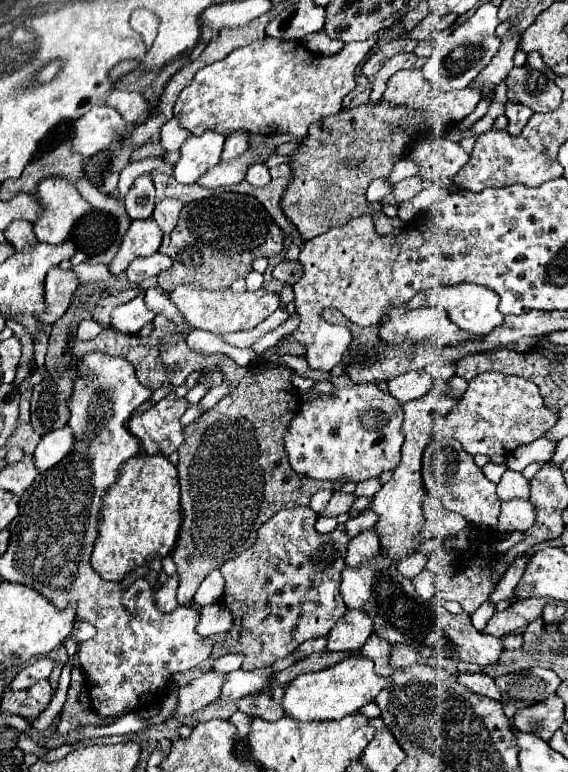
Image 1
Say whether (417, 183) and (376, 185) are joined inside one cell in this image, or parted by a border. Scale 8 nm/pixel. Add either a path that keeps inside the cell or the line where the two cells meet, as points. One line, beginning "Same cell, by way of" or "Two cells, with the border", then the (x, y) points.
Two cells, with the border (379, 206), (380, 201), (385, 196), (387, 196), (387, 194), (391, 193), (393, 186)

